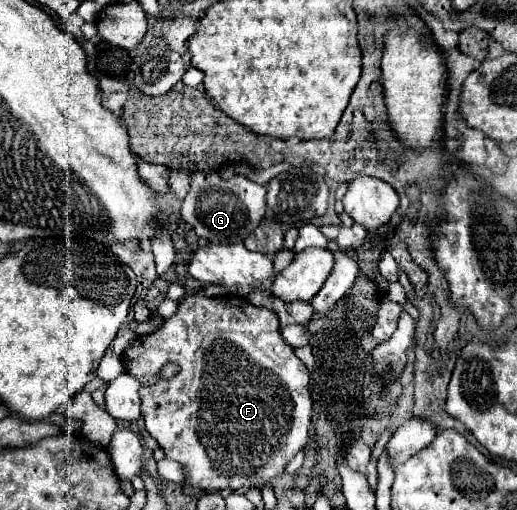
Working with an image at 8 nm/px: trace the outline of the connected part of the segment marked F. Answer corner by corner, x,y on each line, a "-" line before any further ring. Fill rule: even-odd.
198,291
194,295
188,295
186,299
182,299
178,303
178,311
166,319
154,333
150,335
142,335
138,337
122,355
122,361
128,369
128,373
132,373
136,379
142,381
142,389
140,389
140,397
142,397
142,417
146,423
148,433
158,441
158,445
164,449
168,459
174,459
178,463
182,463
186,467
186,485
194,487
194,489
204,489
204,491
236,491
236,489
248,489
248,487
262,487
264,483
268,483
270,479
274,479
276,475
280,475
284,471
284,467
288,465
288,461
300,451
304,449
306,441
308,441
308,433
310,433
310,415
312,415
312,397
310,397
310,373
304,367
304,363
294,355
294,349
284,343
284,339
280,337
280,325
278,325
278,317
276,313
262,309
262,307
254,307
250,305
246,299
238,299
232,295
224,295
224,297
206,297
204,291
-
168,363
176,363
180,367
180,371
172,377
172,379
160,379
158,371

